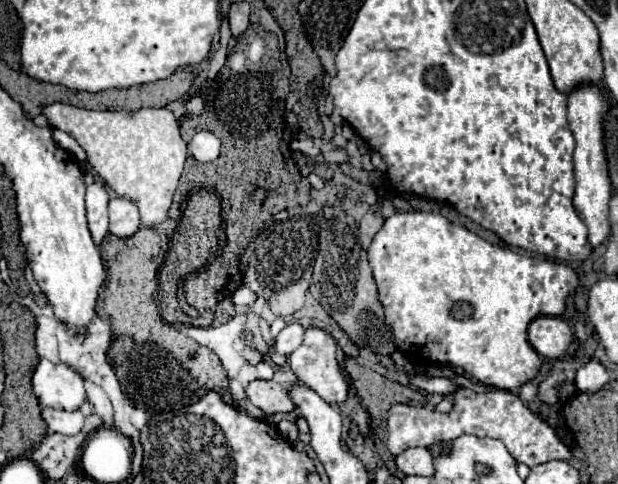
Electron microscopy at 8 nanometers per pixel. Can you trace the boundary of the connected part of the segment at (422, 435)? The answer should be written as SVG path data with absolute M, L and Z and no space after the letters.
M470 388L456 390L452 396L452 410L448 414L440 414L428 410L424 406L410 406L410 404L394 404L388 410L388 450L392 456L402 454L408 448L430 448L438 442L452 442L462 434L472 436L486 436L502 440L512 454L512 458L528 468L550 460L570 460L572 454L568 446L560 440L556 430L548 426L540 416L536 416L520 396L508 390L486 390L474 392Z

